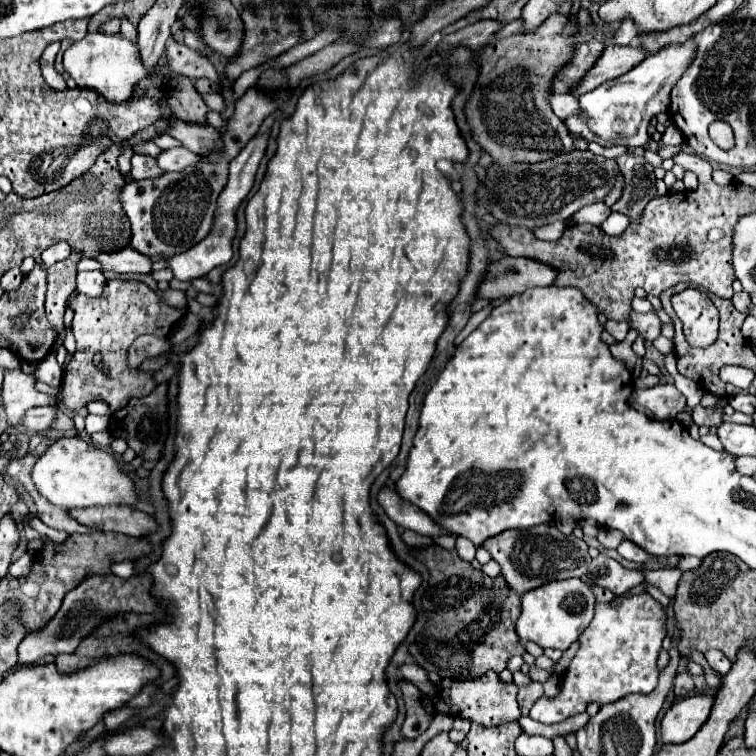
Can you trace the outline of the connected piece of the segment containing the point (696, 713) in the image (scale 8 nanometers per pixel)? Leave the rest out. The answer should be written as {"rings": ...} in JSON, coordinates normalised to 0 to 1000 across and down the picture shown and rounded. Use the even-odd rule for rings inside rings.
{"rings":[[[938,918],[909,921],[893,929],[874,952],[874,976],[880,984],[903,984],[919,974],[938,947],[943,923]]]}

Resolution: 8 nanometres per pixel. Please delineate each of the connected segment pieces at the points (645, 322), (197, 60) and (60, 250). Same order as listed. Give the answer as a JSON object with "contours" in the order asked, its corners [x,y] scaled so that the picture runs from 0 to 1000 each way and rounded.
{"contours":[[[[835,413],[835,431],[843,434],[843,439],[853,447],[853,450],[866,450],[872,442],[874,442],[874,423],[866,413],[858,413],[858,415],[843,415],[843,413]]],[[[224,53],[218,74],[221,74],[224,90],[229,95],[234,95],[234,98],[250,101],[253,106],[258,106],[258,103],[276,103],[282,108],[290,106],[290,101],[282,93],[279,82],[271,74],[261,71],[258,66],[253,66],[250,61],[245,61],[245,58]]],[[[75,320],[75,323],[65,325],[62,331],[57,331],[57,339],[54,339],[57,352],[65,354],[67,349],[73,349],[73,347],[78,347],[78,344],[86,344],[86,341],[91,339],[91,333],[94,333],[94,328],[91,328],[89,320]]]]}

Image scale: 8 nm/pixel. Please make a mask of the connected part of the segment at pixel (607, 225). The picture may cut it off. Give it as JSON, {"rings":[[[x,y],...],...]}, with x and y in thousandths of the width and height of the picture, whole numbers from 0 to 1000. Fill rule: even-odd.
{"rings":[[[811,280],[811,283],[806,286],[806,291],[798,294],[795,302],[798,302],[798,307],[803,307],[803,310],[808,310],[808,312],[816,312],[816,310],[821,310],[829,299],[832,299],[832,288]]]}

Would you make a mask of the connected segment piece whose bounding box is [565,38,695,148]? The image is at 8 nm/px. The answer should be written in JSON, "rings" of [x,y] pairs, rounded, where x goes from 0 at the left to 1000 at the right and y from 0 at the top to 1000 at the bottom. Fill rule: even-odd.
{"rings":[[[911,50],[903,61],[877,61],[872,71],[853,77],[821,103],[800,108],[790,119],[766,127],[766,138],[774,153],[750,156],[747,167],[755,172],[755,177],[763,177],[761,167],[771,159],[779,172],[766,172],[766,177],[779,188],[784,185],[795,190],[798,185],[803,190],[827,190],[832,196],[853,193],[861,185],[856,177],[858,159],[866,151],[882,148],[885,122],[893,114],[893,108],[898,108],[898,103],[903,101],[903,93],[909,93],[909,87],[914,85],[914,77],[919,77],[919,50]]]}

